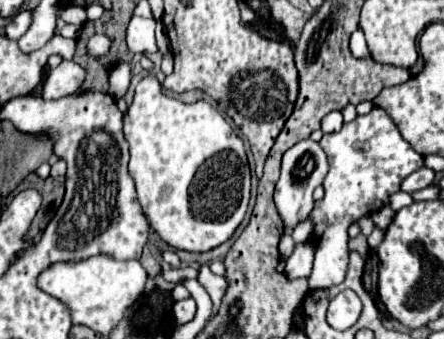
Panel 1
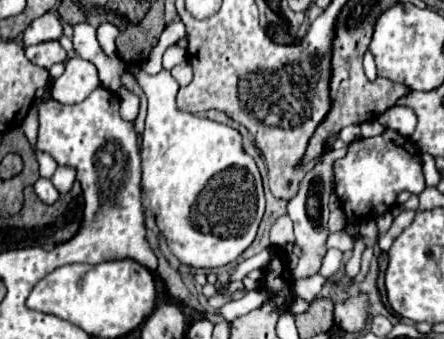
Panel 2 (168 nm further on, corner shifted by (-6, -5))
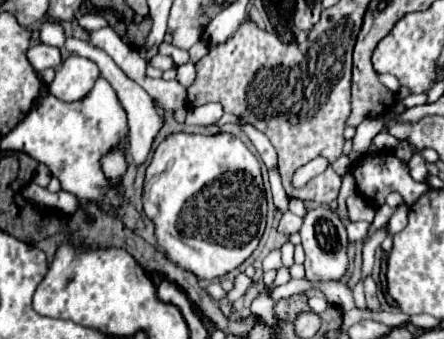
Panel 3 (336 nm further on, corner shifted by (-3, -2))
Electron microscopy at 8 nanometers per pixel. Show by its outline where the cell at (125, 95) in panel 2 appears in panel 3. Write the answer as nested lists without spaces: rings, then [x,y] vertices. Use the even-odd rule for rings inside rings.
[[[68,37],[68,39],[66,39],[66,49],[68,49],[70,53],[76,53],[76,55],[82,55],[82,57],[92,59],[92,61],[98,65],[102,77],[114,87],[114,91],[116,91],[116,95],[118,95],[118,101],[120,101],[120,105],[124,107],[126,117],[128,117],[128,145],[130,145],[128,151],[130,151],[130,157],[132,157],[132,161],[134,161],[136,165],[146,163],[146,161],[148,161],[148,153],[150,153],[152,139],[156,137],[156,133],[158,133],[158,129],[160,129],[160,125],[162,125],[162,119],[158,117],[158,113],[156,113],[156,109],[154,109],[152,97],[150,97],[140,85],[136,85],[132,79],[128,79],[126,73],[124,73],[102,49],[96,49],[96,47],[92,47],[90,43],[80,41],[80,39],[76,39],[76,37]]]

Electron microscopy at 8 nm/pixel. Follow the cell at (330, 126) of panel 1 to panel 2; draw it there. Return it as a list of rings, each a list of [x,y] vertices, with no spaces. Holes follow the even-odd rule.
[[[355,124],[355,126],[347,126],[347,128],[343,128],[341,132],[339,132],[339,138],[345,142],[345,144],[351,144],[351,142],[355,142],[355,140],[359,140],[361,138],[361,128]]]

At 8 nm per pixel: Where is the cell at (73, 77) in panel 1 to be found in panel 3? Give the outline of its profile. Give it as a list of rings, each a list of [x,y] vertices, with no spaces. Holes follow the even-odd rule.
[[[70,55],[56,71],[54,81],[50,83],[50,93],[62,101],[80,101],[90,93],[98,77],[100,71],[94,61]]]

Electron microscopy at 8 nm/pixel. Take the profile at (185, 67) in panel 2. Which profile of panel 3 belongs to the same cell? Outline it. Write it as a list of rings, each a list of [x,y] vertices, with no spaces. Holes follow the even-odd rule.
[[[184,63],[176,69],[176,79],[184,85],[184,87],[190,87],[194,83],[194,77],[196,77],[196,71],[194,71],[194,63]]]

